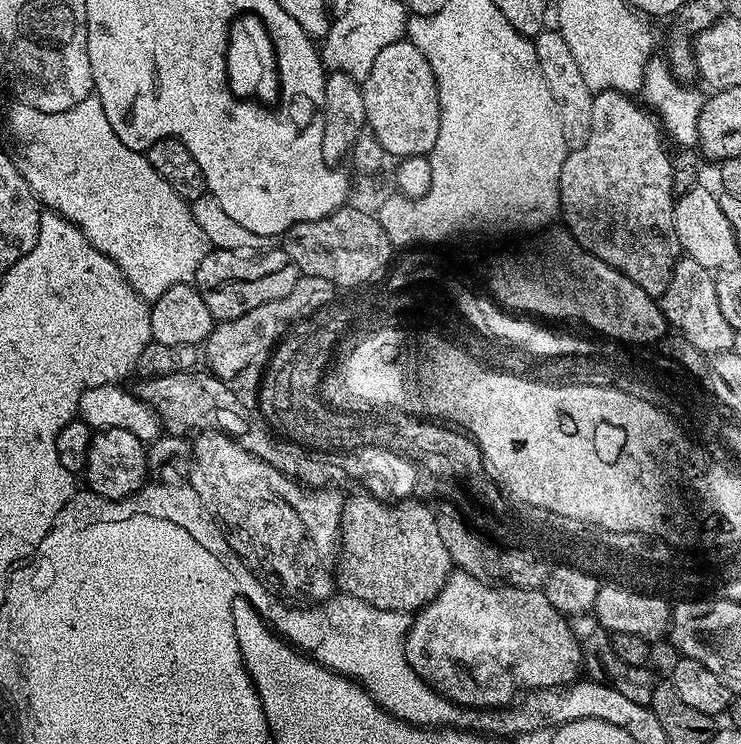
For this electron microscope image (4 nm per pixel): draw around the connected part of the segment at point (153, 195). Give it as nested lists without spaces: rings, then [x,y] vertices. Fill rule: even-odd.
[[[94,94],[78,102],[78,106],[70,106],[70,110],[58,114],[34,110],[34,106],[19,102],[9,105],[8,132],[16,147],[14,156],[41,205],[79,227],[95,248],[118,265],[132,289],[144,300],[158,299],[170,290],[170,286],[192,284],[210,245],[213,249],[225,248],[238,253],[265,247],[265,237],[250,234],[246,226],[238,226],[238,222],[222,210],[218,198],[205,194],[189,204],[172,189],[166,178],[162,178],[162,174],[158,174],[158,170],[154,170],[154,166],[150,166],[145,153],[122,146],[122,138],[114,134],[114,126],[110,126],[106,110],[102,110],[102,102]]]

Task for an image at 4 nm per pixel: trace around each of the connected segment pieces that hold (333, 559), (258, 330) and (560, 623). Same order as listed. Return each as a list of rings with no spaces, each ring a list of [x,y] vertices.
[[[204,430],[195,439],[191,441],[190,464],[193,468],[192,473],[186,476],[187,483],[192,485],[198,498],[202,498],[212,519],[227,529],[228,543],[241,561],[269,585],[277,584],[288,592],[296,592],[300,599],[297,601],[319,602],[329,599],[334,592],[334,565],[338,560],[342,523],[342,496],[336,490],[313,490],[274,470],[274,466],[250,454],[233,437],[223,432]]]
[[[301,275],[297,280],[294,290],[290,290],[290,294],[285,294],[282,298],[274,298],[274,302],[266,302],[263,306],[254,306],[254,310],[246,310],[246,314],[242,314],[233,320],[221,320],[212,329],[212,333],[208,335],[202,345],[202,360],[206,365],[207,371],[211,375],[216,376],[219,380],[232,382],[239,378],[243,372],[249,371],[253,366],[272,355],[273,348],[277,343],[284,339],[288,334],[289,328],[294,324],[299,324],[307,312],[311,312],[312,308],[317,304],[321,304],[324,300],[328,300],[331,296],[332,289],[335,285],[330,282],[324,284],[326,278],[314,278],[313,276]]]
[[[459,570],[453,571],[436,597],[411,617],[402,643],[406,662],[428,687],[453,704],[473,710],[503,709],[521,694],[573,683],[582,672],[580,643],[574,638],[571,623],[564,613],[550,606],[543,591],[493,586]]]

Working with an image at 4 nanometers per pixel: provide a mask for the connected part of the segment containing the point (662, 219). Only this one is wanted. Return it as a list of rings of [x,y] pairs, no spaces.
[[[614,90],[593,95],[590,138],[586,138],[586,146],[571,149],[562,166],[560,211],[562,220],[572,231],[569,232],[571,239],[585,252],[597,256],[630,278],[630,282],[642,286],[646,294],[659,298],[666,286],[670,286],[670,274],[682,255],[678,234],[674,230],[672,156],[664,149],[665,137],[653,113],[634,101],[631,95]]]

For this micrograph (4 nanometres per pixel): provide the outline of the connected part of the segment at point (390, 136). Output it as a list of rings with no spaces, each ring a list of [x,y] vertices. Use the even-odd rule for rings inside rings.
[[[403,38],[390,46],[385,46],[378,58],[370,67],[369,76],[362,81],[364,90],[364,119],[367,131],[382,142],[382,150],[389,157],[427,156],[432,151],[434,142],[438,142],[438,122],[440,107],[438,106],[438,86],[434,78],[434,70],[430,70],[430,62],[414,46],[411,39]]]

